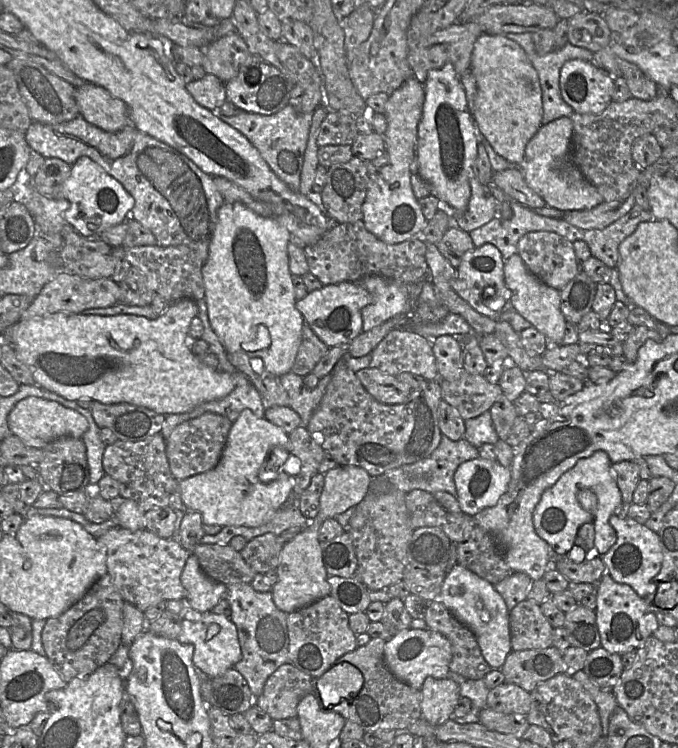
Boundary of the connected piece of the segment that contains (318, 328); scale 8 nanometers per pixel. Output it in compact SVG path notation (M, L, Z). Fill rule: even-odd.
M344 281L337 284L329 284L329 285L323 285L322 288L308 292L307 295L296 301L296 308L298 311L302 314L306 324L313 330L313 332L328 346L328 347L334 347L339 345L349 345L358 335L360 335L363 332L363 318L361 310L369 305L373 300L372 295L370 292L359 282L351 282L351 281Z

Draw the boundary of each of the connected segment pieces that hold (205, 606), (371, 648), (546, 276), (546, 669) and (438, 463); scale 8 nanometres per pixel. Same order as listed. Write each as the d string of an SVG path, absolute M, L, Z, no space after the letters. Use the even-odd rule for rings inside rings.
M190 554L181 574L185 598L194 610L210 612L221 599L225 599L227 585L209 578L201 569L196 555Z
M371 638L365 646L357 647L336 662L347 662L357 667L364 677L364 684L353 699L343 700L329 710L341 715L346 721L358 724L365 732L407 730L411 724L422 718L421 691L402 682L388 669L384 661L386 642L381 638Z
M556 232L527 233L520 239L517 253L535 277L557 290L564 288L581 270L573 242Z
M556 647L512 650L501 668L506 683L532 692L538 684L563 673L563 653Z
M443 435L439 446L429 457L414 464L404 465L374 478L371 483L371 492L386 493L390 489L397 489L404 493L413 490L423 490L435 494L439 491L445 491L456 496L454 474L457 468L462 463L476 458L480 458L479 449L473 446L465 438L458 441L452 441Z

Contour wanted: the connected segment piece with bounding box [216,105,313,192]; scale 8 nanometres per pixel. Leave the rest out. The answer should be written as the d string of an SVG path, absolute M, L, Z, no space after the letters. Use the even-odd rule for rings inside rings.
M286 105L271 115L240 111L238 114L230 117L216 116L243 134L259 151L273 173L291 190L299 191L304 154L313 113L298 113L293 106Z

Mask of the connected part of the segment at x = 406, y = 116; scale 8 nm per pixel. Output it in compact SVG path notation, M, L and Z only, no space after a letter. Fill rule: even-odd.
M409 78L389 95L385 105L383 115L386 117L387 129L383 136L389 162L372 176L362 204L361 221L370 233L388 244L398 244L415 238L428 222L420 209L418 199L413 194L410 181L410 164L416 155L424 95L424 83Z

